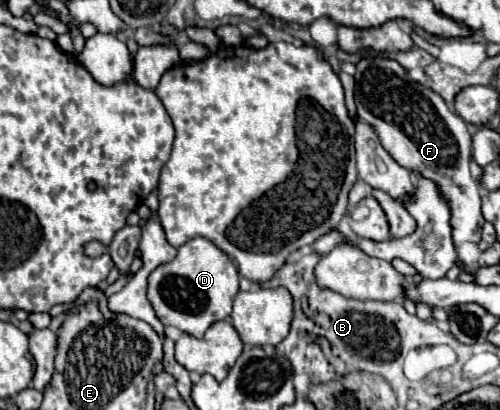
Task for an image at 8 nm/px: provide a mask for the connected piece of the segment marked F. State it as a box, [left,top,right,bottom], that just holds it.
[354,58,484,246]

